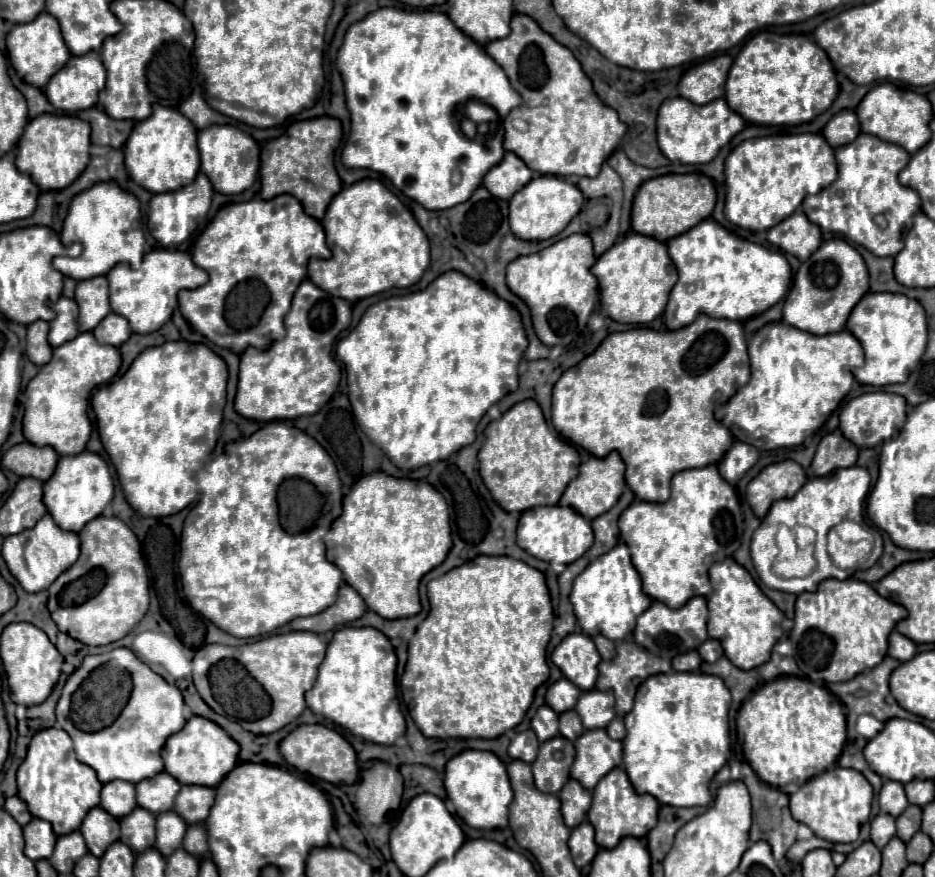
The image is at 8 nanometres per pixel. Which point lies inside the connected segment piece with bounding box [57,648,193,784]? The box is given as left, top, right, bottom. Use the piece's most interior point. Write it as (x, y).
(129, 750)

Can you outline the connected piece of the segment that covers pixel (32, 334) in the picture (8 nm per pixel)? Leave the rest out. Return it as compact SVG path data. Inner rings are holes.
M37 320L27 326L27 356L37 366L49 362L53 352L53 348L47 342L47 334L49 334L49 322Z

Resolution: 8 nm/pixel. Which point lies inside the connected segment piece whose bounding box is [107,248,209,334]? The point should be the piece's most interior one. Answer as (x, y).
(147, 296)

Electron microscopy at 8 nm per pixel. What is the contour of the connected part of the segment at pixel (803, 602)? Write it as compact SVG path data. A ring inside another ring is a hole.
M823 580L815 592L803 592L795 602L795 624L791 630L793 658L813 682L843 682L865 668L877 666L887 654L887 636L907 616L901 604L879 596L867 582Z

